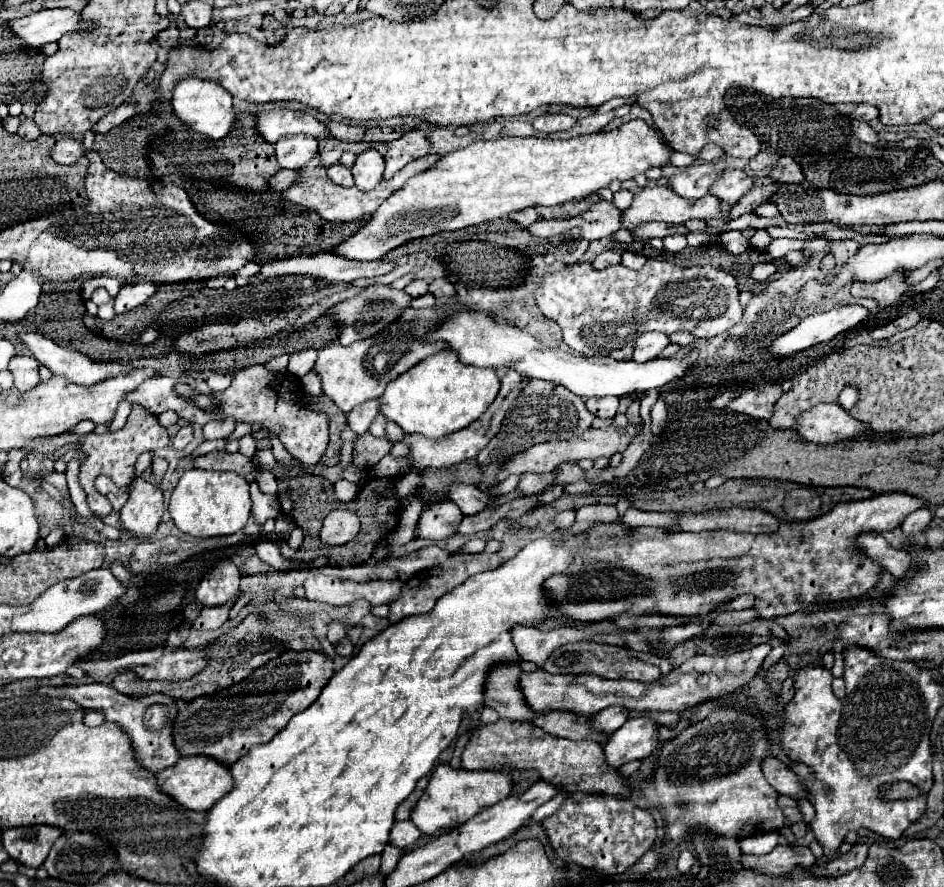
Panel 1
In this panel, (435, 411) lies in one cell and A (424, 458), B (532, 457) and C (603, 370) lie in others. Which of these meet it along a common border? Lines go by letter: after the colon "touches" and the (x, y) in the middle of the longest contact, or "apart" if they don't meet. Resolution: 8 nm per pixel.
A: touches (462, 428)
B: apart
C: touches (469, 363)

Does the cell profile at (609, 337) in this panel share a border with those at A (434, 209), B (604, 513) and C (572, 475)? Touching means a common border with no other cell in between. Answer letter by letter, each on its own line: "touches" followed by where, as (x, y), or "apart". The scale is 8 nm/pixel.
A: apart
B: apart
C: apart

